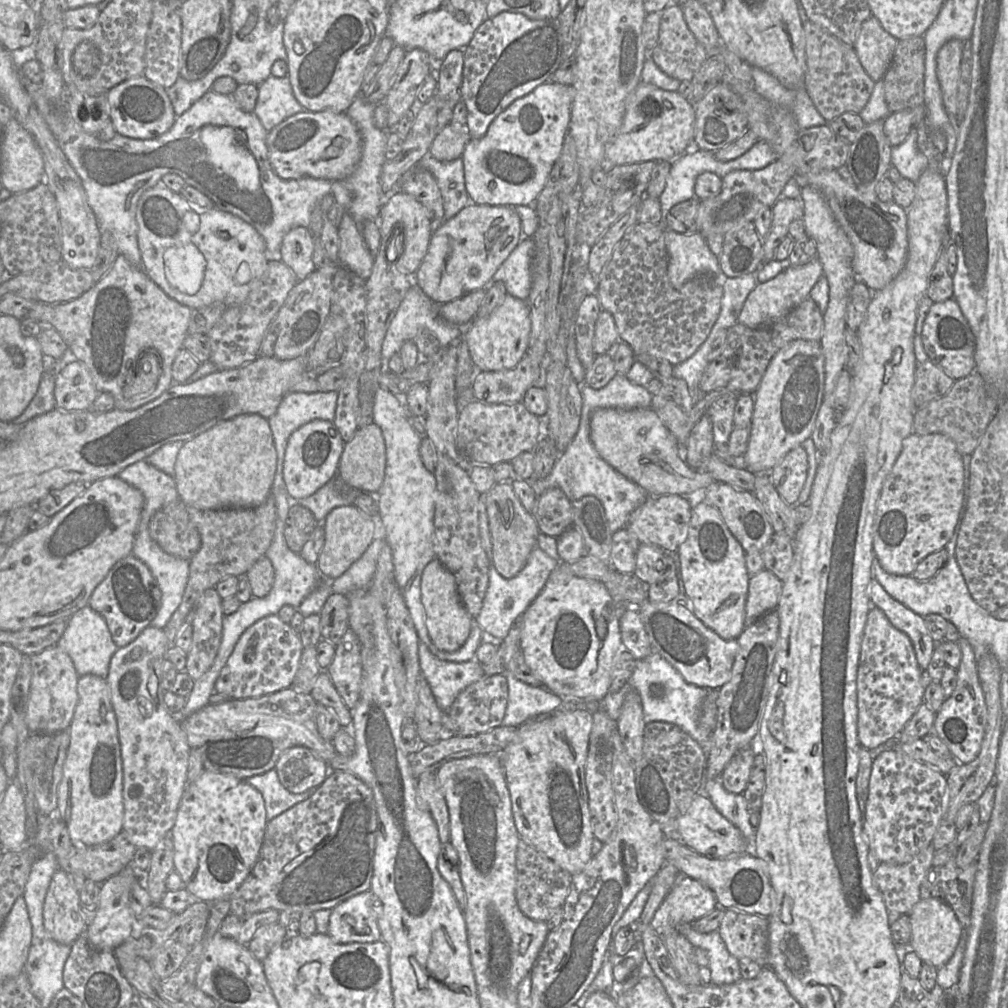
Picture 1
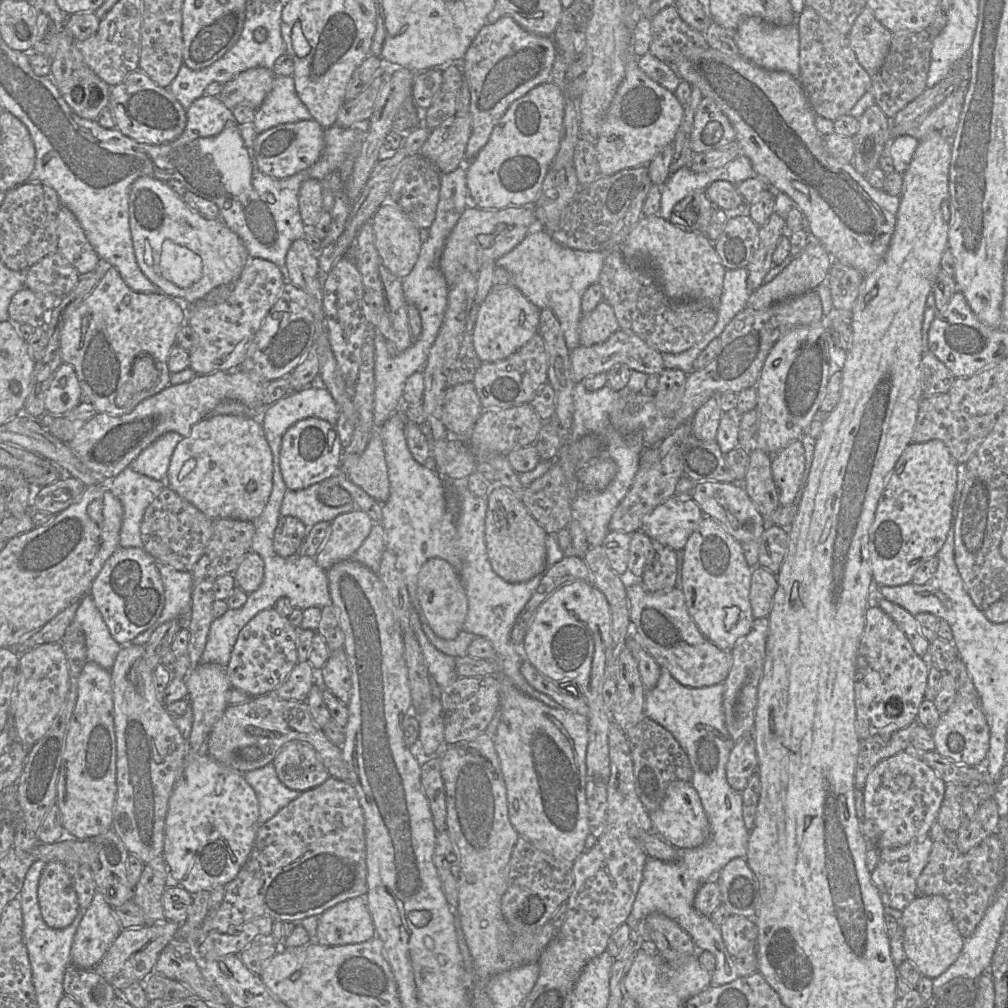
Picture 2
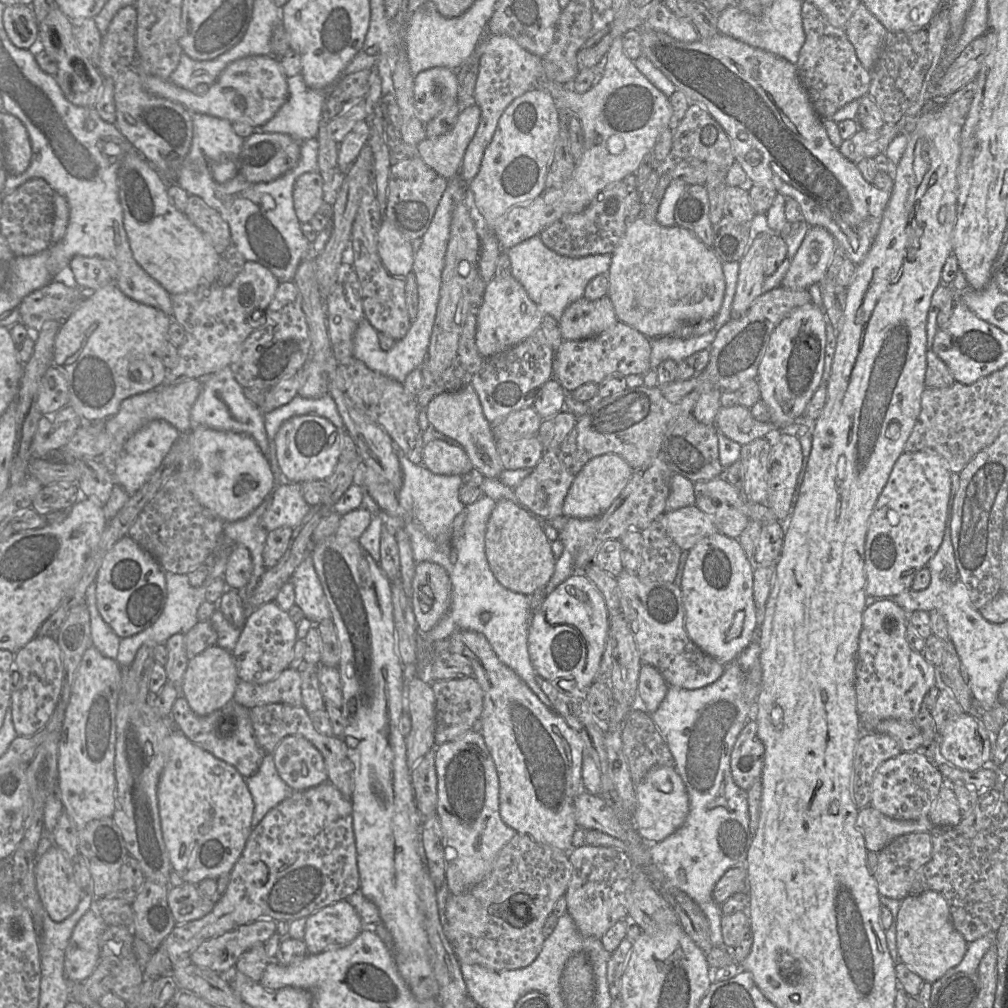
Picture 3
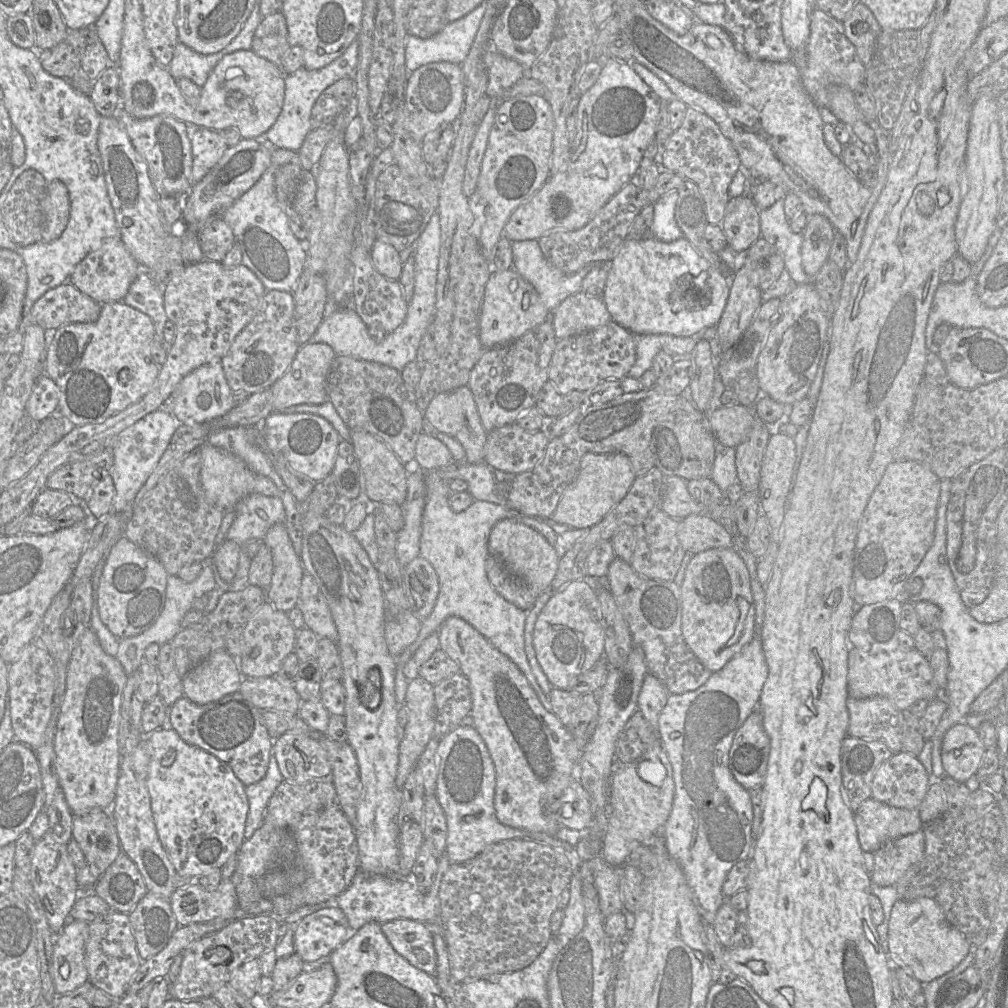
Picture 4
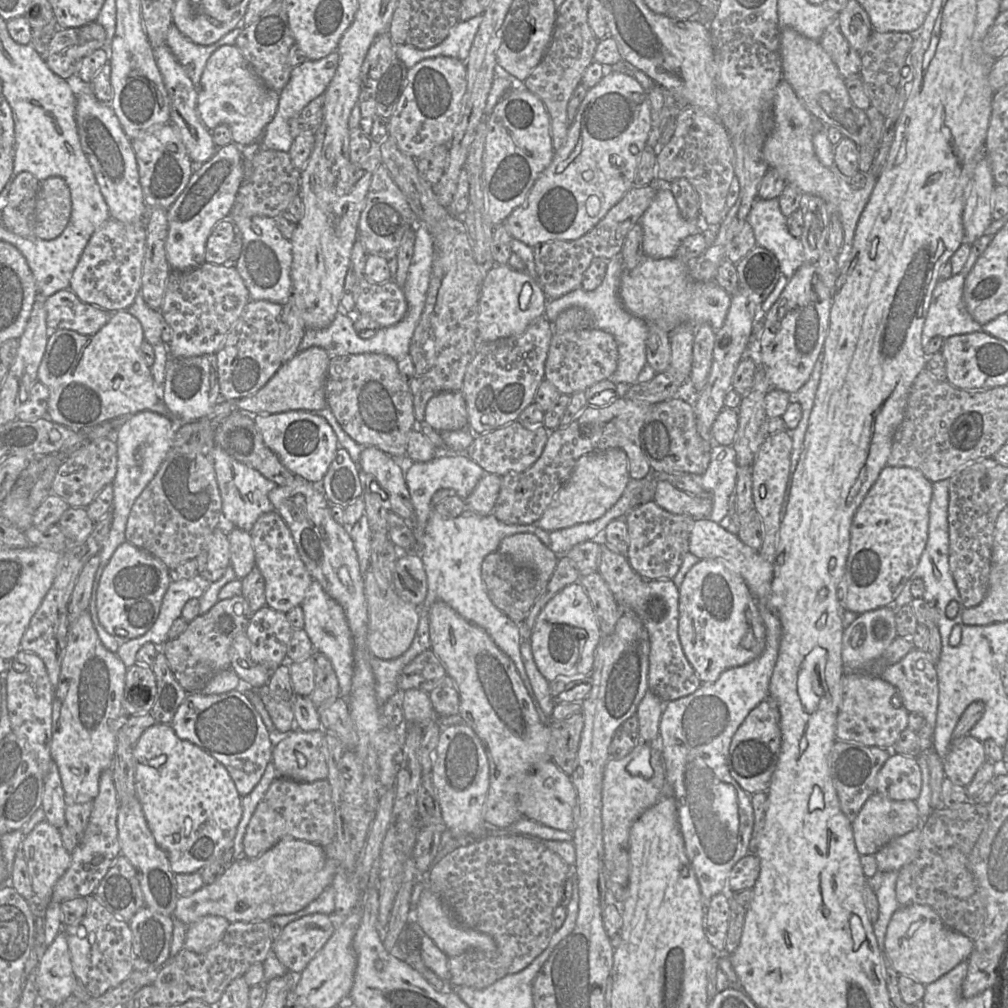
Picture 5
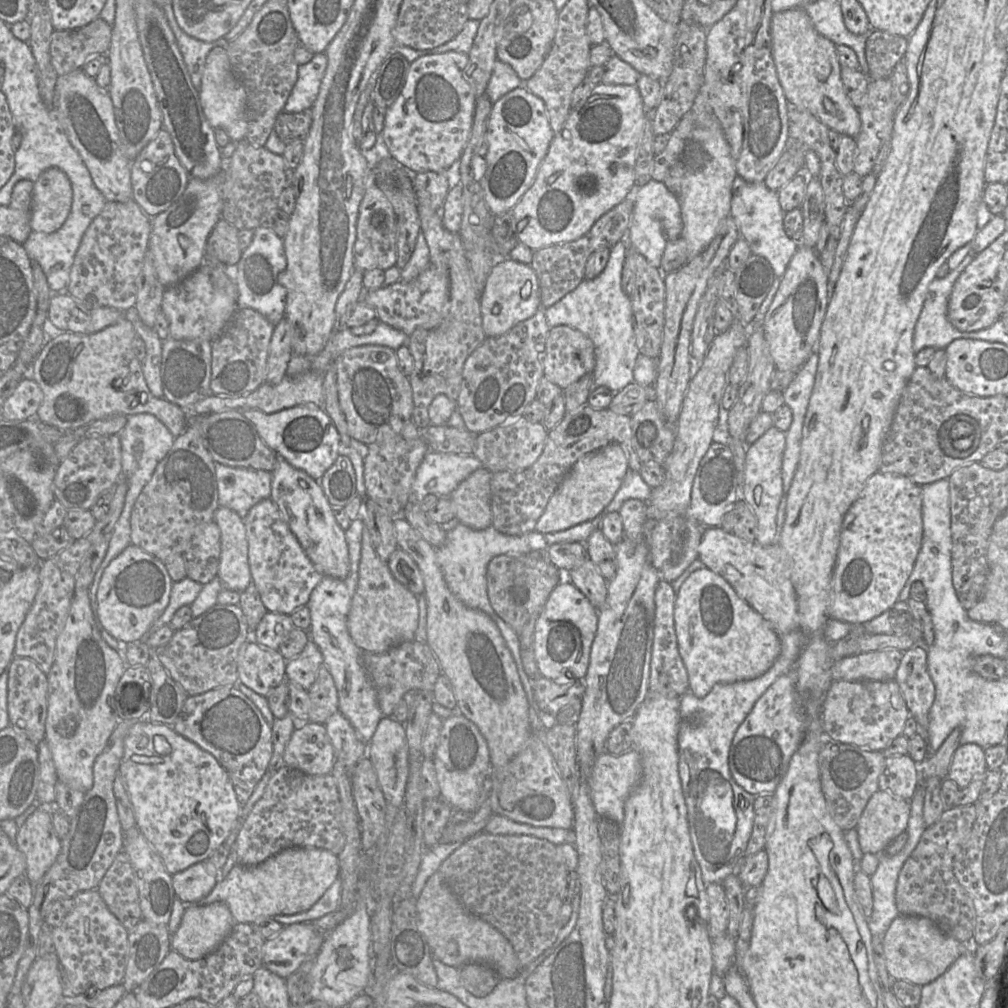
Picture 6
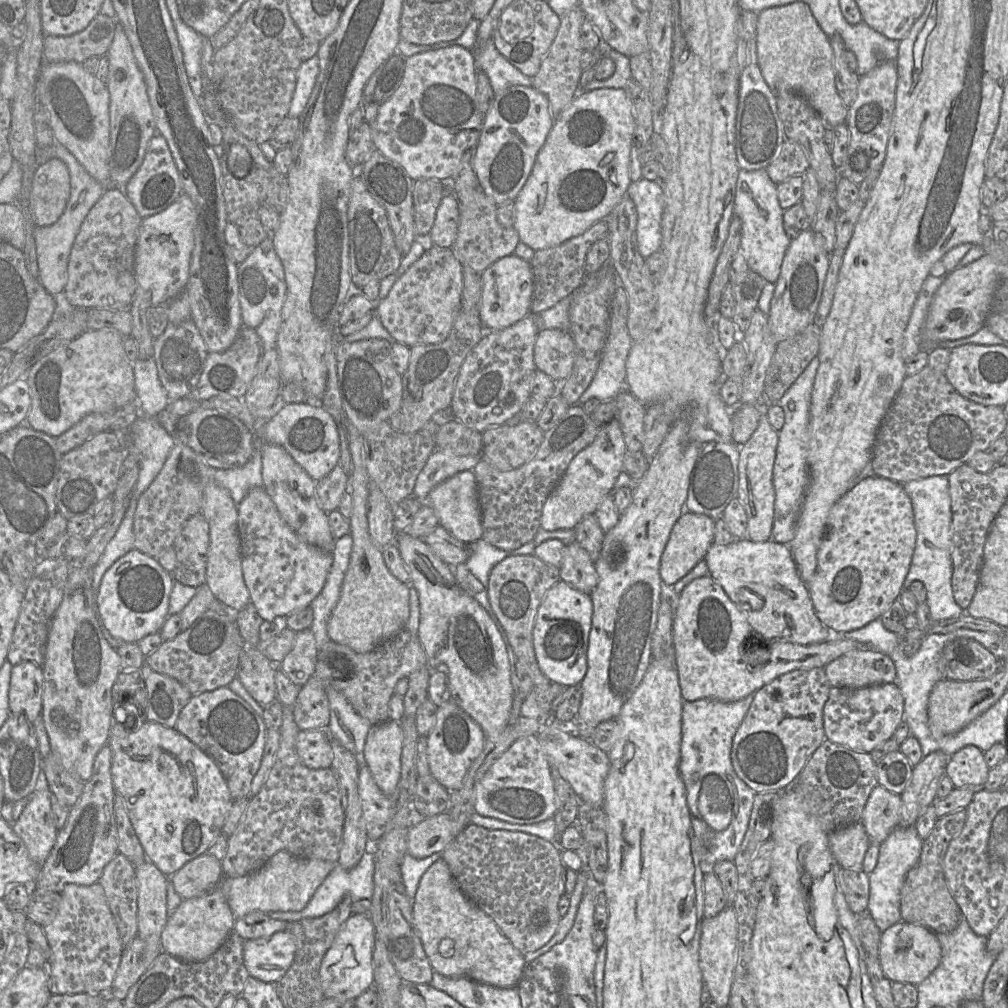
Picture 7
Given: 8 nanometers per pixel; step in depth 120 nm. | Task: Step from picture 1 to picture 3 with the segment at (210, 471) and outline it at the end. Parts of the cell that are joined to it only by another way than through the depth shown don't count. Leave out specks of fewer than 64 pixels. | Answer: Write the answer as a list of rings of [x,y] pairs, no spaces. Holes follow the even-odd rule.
[[[193,427],[188,433],[188,453],[179,464],[178,470],[187,470],[192,461],[198,463],[193,479],[193,496],[224,523],[235,522],[249,516],[275,488],[274,474],[267,457],[256,442],[245,434]]]

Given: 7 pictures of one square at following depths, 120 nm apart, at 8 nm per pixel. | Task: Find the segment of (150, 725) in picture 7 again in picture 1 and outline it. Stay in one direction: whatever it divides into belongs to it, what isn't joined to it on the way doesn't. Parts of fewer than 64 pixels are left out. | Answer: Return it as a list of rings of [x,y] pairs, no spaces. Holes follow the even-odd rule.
[[[204,770],[196,781],[187,784],[170,832],[174,845],[174,870],[179,873],[184,888],[206,903],[229,898],[257,862],[267,823],[265,802],[256,788],[233,775]]]

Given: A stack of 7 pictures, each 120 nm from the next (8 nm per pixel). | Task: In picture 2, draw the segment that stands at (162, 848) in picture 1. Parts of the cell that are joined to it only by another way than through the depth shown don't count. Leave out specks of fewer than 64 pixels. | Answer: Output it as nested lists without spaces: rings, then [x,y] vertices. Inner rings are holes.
[[[164,856],[144,865],[144,870],[134,888],[134,901],[142,909],[148,925],[165,921],[162,896],[167,888],[168,867]]]

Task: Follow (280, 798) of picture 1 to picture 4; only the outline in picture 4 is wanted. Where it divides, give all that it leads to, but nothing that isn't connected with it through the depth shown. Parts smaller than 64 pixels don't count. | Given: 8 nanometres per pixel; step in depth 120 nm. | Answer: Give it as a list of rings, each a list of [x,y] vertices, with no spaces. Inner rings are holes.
[[[272,754],[265,776],[256,783],[245,786],[249,811],[244,838],[249,839],[263,823],[264,813],[276,788],[284,781],[275,756]]]

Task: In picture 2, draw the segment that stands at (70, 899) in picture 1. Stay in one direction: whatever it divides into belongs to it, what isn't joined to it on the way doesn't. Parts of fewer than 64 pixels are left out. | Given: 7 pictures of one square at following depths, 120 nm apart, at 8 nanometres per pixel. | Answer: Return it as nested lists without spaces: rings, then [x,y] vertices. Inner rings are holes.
[[[53,861],[46,864],[38,885],[38,901],[45,923],[52,929],[69,926],[79,912],[79,902],[74,888],[73,878],[66,872],[62,862]]]

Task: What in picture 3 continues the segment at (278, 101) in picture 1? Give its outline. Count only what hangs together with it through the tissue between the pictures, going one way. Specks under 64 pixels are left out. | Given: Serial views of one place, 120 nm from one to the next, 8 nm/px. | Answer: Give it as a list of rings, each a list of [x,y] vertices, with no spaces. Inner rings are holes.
[[[301,74],[287,77],[286,80],[286,102],[273,118],[256,131],[287,134],[298,142],[317,137],[322,108],[330,88],[309,88]]]

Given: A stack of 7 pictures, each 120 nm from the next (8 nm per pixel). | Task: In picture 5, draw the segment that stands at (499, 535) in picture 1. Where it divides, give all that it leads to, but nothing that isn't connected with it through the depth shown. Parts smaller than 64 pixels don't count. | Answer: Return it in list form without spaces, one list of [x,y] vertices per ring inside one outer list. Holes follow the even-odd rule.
[[[527,532],[503,538],[497,552],[507,556],[514,563],[534,571],[544,585],[550,579],[559,557],[537,536]]]

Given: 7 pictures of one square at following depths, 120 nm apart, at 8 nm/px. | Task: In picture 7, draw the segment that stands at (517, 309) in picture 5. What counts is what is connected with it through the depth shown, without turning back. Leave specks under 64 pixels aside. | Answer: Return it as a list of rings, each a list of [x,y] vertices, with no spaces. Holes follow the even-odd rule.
[[[513,253],[490,265],[481,273],[480,278],[482,295],[479,315],[485,330],[491,332],[506,328],[531,313],[533,272],[528,261]],[[494,304],[498,308],[493,310]]]

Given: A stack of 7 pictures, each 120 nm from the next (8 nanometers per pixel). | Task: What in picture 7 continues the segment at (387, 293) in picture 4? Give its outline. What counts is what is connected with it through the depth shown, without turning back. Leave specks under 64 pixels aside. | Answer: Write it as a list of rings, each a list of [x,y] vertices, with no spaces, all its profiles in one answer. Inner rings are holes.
[[[428,246],[422,256],[397,278],[389,294],[376,302],[376,315],[395,342],[410,348],[420,344],[438,344],[448,337],[461,310],[462,290],[463,266],[452,248]]]

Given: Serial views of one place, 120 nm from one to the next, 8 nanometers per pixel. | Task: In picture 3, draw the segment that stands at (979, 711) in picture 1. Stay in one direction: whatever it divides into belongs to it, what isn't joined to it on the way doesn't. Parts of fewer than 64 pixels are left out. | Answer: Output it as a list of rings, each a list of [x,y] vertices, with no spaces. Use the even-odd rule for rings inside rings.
[[[962,713],[941,727],[940,753],[952,765],[974,771],[991,764],[994,736],[974,716]]]

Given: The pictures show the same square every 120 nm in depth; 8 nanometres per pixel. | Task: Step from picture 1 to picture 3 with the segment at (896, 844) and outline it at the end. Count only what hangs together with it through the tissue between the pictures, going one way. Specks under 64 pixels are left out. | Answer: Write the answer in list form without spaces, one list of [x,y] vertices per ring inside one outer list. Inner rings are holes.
[[[923,750],[902,751],[875,771],[870,805],[893,819],[917,820],[928,816],[944,784],[944,776]]]

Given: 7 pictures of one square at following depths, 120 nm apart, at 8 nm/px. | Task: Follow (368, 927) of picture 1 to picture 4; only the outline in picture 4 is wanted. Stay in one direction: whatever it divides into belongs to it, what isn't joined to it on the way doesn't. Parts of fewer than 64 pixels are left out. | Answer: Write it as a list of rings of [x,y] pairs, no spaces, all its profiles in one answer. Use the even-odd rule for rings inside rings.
[[[334,903],[325,904],[294,925],[294,953],[306,966],[318,964],[342,945],[350,933],[343,911]]]

